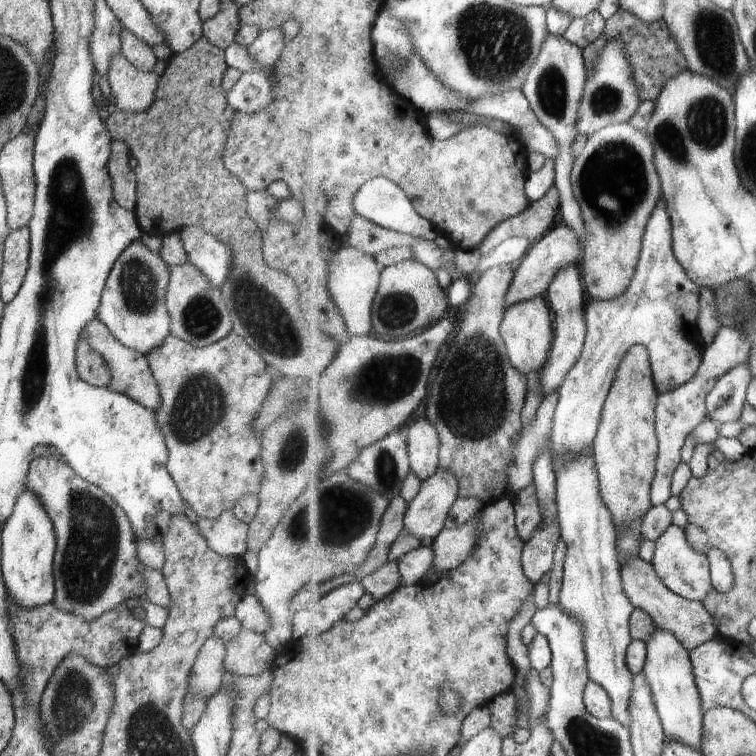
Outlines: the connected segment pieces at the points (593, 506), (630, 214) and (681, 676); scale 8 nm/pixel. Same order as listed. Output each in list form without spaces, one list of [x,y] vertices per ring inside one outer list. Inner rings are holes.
[[[594,450],[574,463],[562,463],[555,454],[555,466],[558,480],[557,510],[563,539],[568,547],[558,604],[586,629],[585,652],[591,682],[600,684],[609,693],[613,701],[613,718],[631,728],[636,676],[629,668],[628,657],[634,640],[631,620],[636,609],[626,595],[621,578],[623,566],[619,558],[617,525],[601,496],[601,477]]]
[[[612,123],[590,137],[583,154],[575,163],[573,184],[589,237],[582,261],[586,290],[596,301],[618,299],[633,282],[641,260],[646,230],[663,196],[657,150],[648,132],[636,129],[631,123]]]
[[[657,625],[646,644],[648,657],[643,672],[653,689],[665,732],[670,739],[680,740],[700,751],[704,743],[705,710],[691,652],[673,631],[662,629]]]

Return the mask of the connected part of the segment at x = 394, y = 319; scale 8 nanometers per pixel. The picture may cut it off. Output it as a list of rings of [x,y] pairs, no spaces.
[[[411,259],[401,264],[386,267],[383,269],[383,276],[381,277],[381,291],[373,305],[373,330],[386,341],[414,337],[419,332],[424,332],[437,323],[441,323],[450,310],[450,304],[448,290],[444,290],[440,280],[438,280],[437,273],[428,265],[417,259]]]

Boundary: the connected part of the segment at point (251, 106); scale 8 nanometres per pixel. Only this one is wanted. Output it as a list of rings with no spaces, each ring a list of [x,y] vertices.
[[[264,72],[242,73],[240,81],[227,93],[227,102],[238,113],[258,113],[273,100],[273,89]]]

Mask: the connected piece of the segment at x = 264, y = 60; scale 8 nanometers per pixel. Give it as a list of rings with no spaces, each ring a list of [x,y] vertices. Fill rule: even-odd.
[[[280,27],[262,31],[259,38],[247,48],[248,53],[259,66],[263,67],[263,70],[268,71],[268,68],[272,68],[278,61],[282,50],[286,49],[290,34],[289,29]]]

